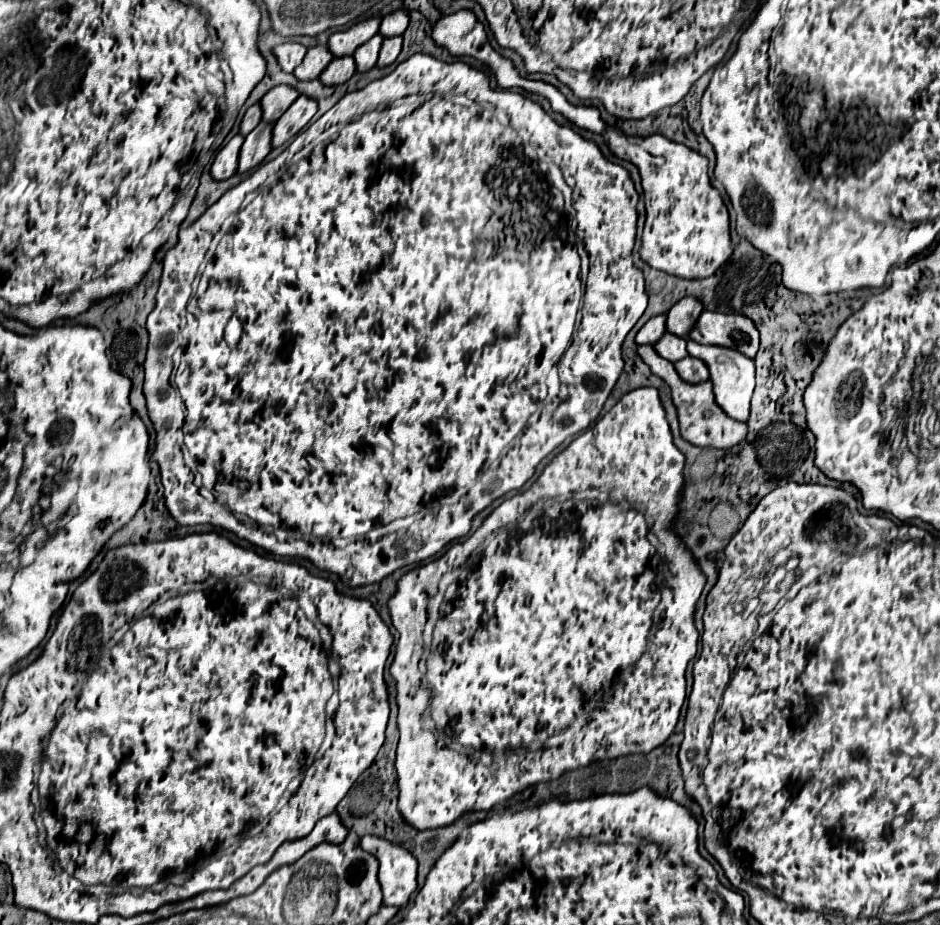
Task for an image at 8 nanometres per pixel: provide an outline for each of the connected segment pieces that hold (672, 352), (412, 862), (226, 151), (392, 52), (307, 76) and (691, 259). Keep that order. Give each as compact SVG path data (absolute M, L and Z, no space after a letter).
M666 332L666 334L654 344L654 348L656 348L656 352L658 352L662 358L666 358L666 360L670 360L670 362L678 362L678 360L682 360L684 356L688 356L688 352L686 352L686 340L680 338L680 336L674 336L674 334L670 334L670 332Z
M364 836L360 844L380 862L378 880L382 884L384 904L404 908L418 886L416 882L418 860L406 848L396 846L378 836Z
M236 134L228 144L224 144L220 148L220 152L216 154L216 158L212 162L212 168L210 168L210 174L212 174L214 180L226 180L236 172L236 168L238 168L238 152L240 152L242 142L244 142L244 136Z
M392 36L390 40L384 40L382 44L382 50L380 50L380 58L378 58L378 68L384 68L384 66L390 66L392 62L396 62L398 54L402 50L402 36Z
M314 46L314 48L308 48L304 60L300 66L294 68L294 76L298 80L314 80L320 76L320 72L330 64L334 56L330 56L330 50L326 46Z
M614 134L614 154L622 160L630 160L640 170L642 188L644 188L644 206L646 206L646 224L644 224L644 234L642 234L640 258L652 268L678 276L678 278L712 276L730 258L730 252L734 248L730 240L728 208L720 192L710 184L708 158L660 134L652 134L646 138L640 138L640 136L628 138L626 134Z

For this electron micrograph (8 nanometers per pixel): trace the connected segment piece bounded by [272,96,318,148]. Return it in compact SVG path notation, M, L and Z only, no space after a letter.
M298 96L294 100L294 104L276 120L276 124L272 128L272 146L278 148L278 146L286 144L290 138L294 138L312 120L316 110L318 110L316 100Z

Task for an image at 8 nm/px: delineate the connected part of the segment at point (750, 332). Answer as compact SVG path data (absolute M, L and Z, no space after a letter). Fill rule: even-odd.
M702 312L688 338L698 344L716 344L724 348L734 348L748 358L754 358L760 346L754 322L748 316L740 314Z

